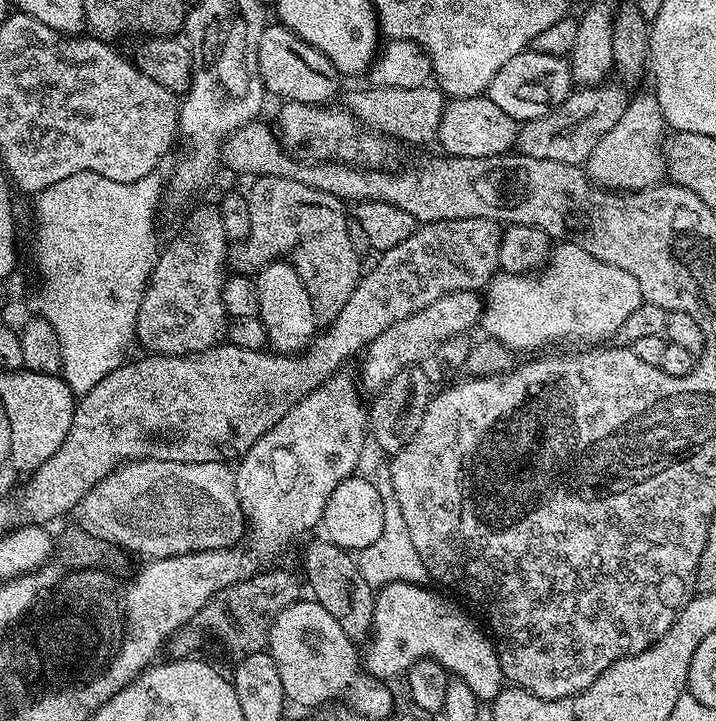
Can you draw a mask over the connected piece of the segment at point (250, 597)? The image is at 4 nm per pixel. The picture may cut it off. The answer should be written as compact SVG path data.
M280 568L274 569L273 572L268 571L261 570L255 576L246 578L234 586L226 586L220 592L216 592L212 601L197 614L195 627L200 630L209 628L226 647L233 648L236 654L244 654L255 648L260 650L267 649L270 626L276 621L278 614L282 614L282 610L286 610L292 604L295 604L302 596L301 581L300 584L296 581L294 573L283 572Z

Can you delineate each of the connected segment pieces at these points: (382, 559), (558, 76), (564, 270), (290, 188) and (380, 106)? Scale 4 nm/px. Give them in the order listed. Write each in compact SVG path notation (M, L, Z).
M386 470L374 480L379 497L383 504L383 528L382 533L370 546L366 546L357 555L357 564L362 572L367 584L374 590L379 590L395 581L404 581L407 584L424 584L429 579L425 563L422 562L421 555L411 541L410 530L407 529L406 522L403 521L402 508L398 505L398 500L394 498L394 488L392 479Z
M533 50L519 52L506 66L494 74L487 96L494 106L506 110L518 122L542 118L574 91L574 81L569 61L563 56L551 56Z
M578 242L568 243L557 243L549 251L538 274L501 271L493 276L482 296L479 322L487 339L496 340L517 353L555 340L604 342L600 340L615 337L622 322L638 310L642 297L633 276L594 258Z
M257 176L251 181L252 192L247 193L250 206L250 234L245 240L239 241L240 248L231 253L230 268L236 274L255 274L261 268L274 263L275 260L285 260L298 270L298 278L306 286L306 294L310 294L310 302L314 306L317 325L331 324L338 314L342 314L342 306L347 300L357 295L356 287L362 275L360 268L361 253L356 252L350 244L347 224L350 212L345 201L339 200L334 194L318 190L314 186L306 186L288 176Z
M364 86L361 92L349 94L346 107L355 120L380 136L396 142L405 140L408 144L435 145L445 103L444 93L436 86L414 90L402 90L399 86Z

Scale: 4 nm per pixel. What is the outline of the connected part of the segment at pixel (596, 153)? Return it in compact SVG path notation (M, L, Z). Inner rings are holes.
M651 91L644 92L641 96L633 95L622 118L618 118L613 128L602 134L598 146L590 150L590 158L586 161L588 179L598 189L615 190L620 194L650 188L661 183L666 176L662 147L665 139L664 115L655 95Z

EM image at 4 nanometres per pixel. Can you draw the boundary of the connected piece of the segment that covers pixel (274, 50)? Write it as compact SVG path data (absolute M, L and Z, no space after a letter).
M269 22L262 30L262 39L258 42L258 70L265 89L281 101L297 100L303 104L325 104L331 100L340 88L342 73L310 42L298 38L279 22Z

